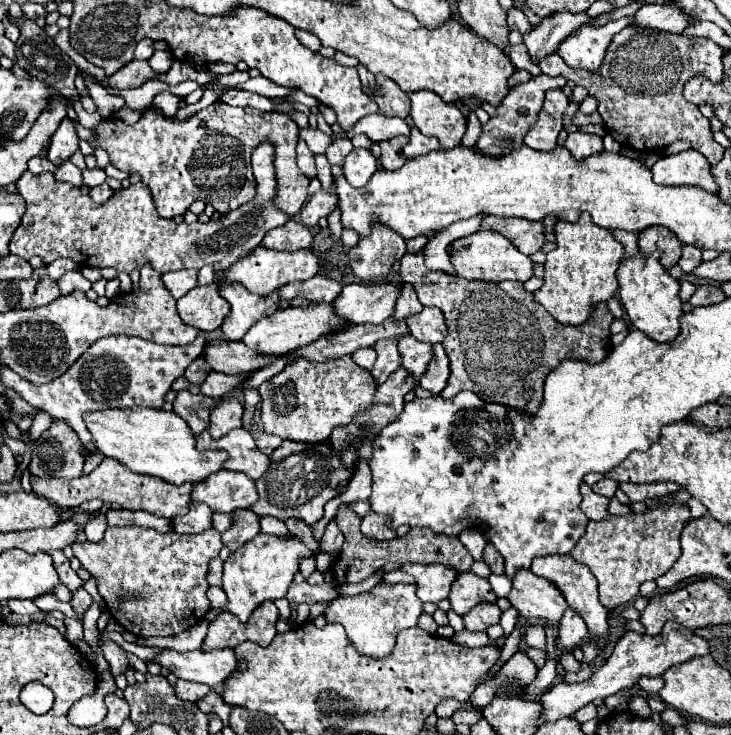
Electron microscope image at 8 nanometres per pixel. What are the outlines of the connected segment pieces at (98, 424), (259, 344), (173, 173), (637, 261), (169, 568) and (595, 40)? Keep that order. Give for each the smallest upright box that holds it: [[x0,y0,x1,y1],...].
[[85,407,227,485],[243,303,345,359],[89,101,309,219],[617,251,681,343],[73,527,221,637],[557,17,632,73]]

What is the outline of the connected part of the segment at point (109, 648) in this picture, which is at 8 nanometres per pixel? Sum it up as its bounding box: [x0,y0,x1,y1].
[99,637,129,675]

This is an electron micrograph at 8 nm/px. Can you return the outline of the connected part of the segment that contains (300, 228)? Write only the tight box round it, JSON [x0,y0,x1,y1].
[263,219,313,251]

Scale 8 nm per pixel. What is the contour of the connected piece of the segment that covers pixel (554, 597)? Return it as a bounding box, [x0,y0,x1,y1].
[507,571,569,625]

